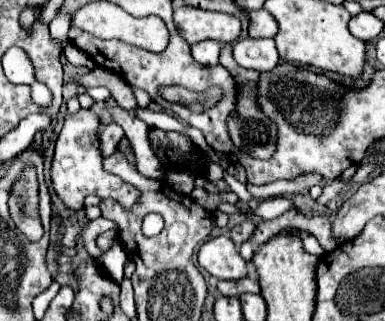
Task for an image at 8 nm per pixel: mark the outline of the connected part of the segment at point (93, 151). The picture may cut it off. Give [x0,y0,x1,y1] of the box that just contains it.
[52,109,138,209]

